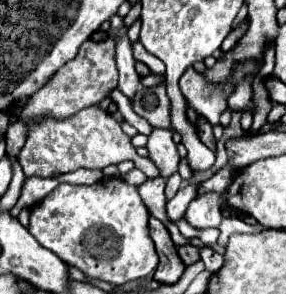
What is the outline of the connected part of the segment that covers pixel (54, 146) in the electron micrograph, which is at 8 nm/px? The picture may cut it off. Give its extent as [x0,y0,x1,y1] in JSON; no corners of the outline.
[17,105,159,178]

